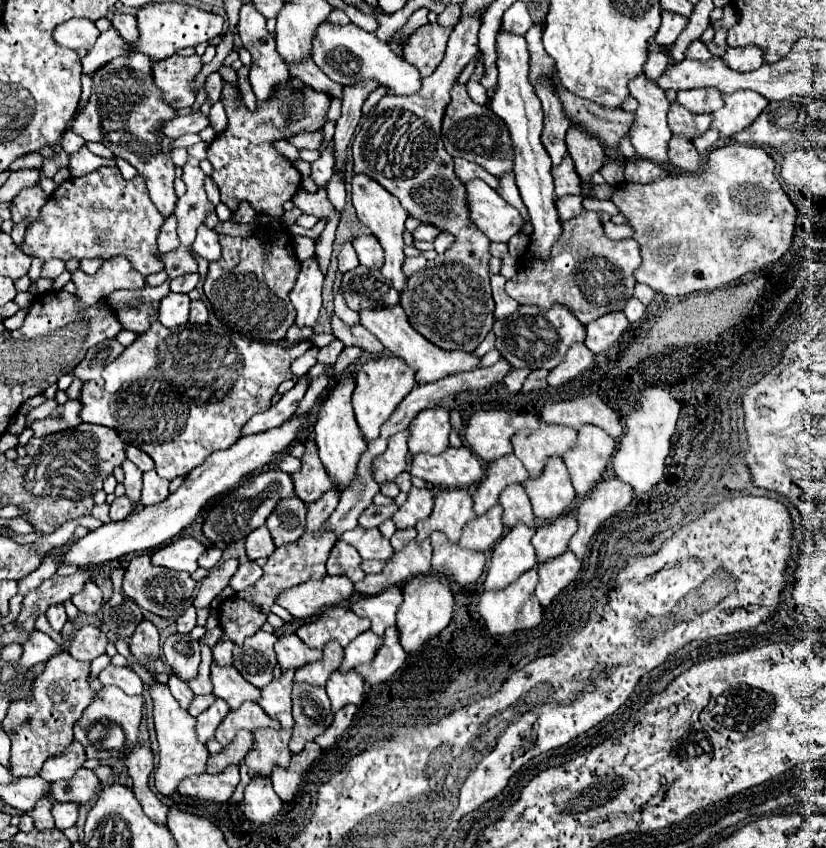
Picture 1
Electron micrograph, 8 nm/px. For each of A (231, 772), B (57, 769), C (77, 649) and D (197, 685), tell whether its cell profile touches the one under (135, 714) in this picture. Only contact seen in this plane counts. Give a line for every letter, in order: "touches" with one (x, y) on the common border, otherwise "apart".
A: apart
B: touches (82, 746)
C: apart
D: apart

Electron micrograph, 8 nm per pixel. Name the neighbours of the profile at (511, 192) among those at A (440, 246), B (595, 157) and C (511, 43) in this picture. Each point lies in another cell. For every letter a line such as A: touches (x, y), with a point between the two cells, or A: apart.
A: apart
B: apart
C: touches (523, 202)

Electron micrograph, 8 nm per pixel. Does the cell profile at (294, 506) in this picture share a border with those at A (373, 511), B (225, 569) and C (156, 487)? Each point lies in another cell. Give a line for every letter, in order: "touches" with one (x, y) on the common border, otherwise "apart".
A: apart
B: apart
C: apart

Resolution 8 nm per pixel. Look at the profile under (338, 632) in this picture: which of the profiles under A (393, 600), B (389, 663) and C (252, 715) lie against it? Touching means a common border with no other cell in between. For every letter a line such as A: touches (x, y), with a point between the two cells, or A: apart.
A: touches (360, 615)
B: apart
C: apart

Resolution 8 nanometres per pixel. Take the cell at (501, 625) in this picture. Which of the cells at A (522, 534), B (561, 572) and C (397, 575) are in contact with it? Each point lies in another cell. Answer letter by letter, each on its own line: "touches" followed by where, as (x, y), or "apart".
A: touches (509, 582)
B: touches (535, 588)
C: apart

